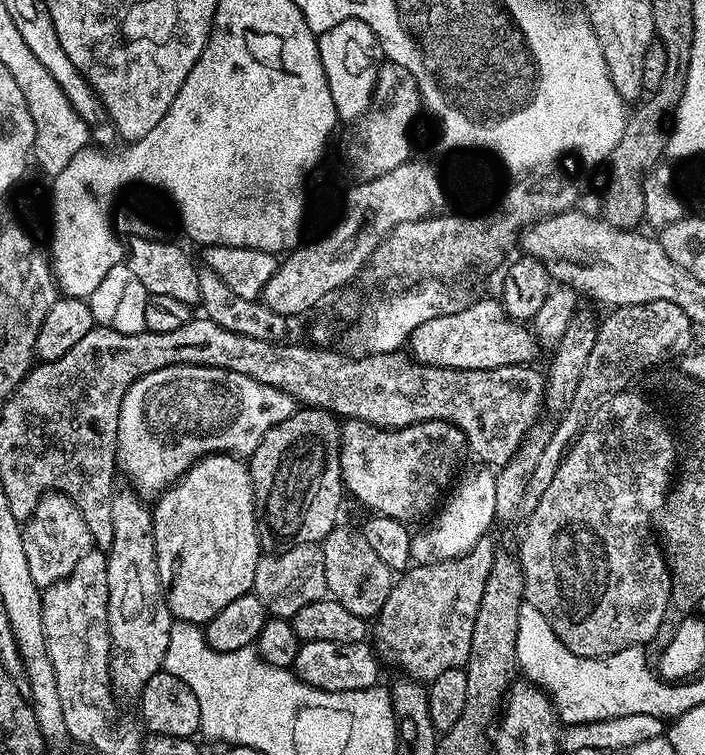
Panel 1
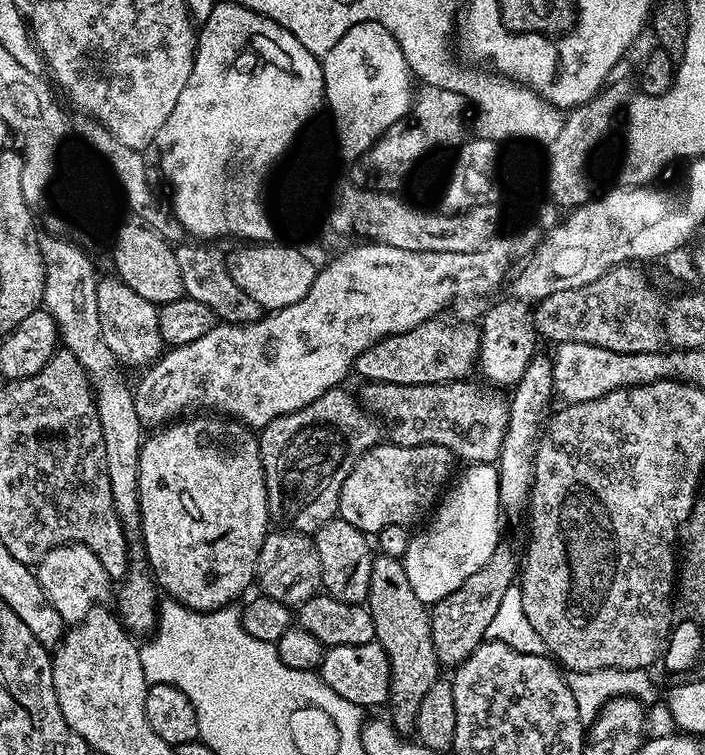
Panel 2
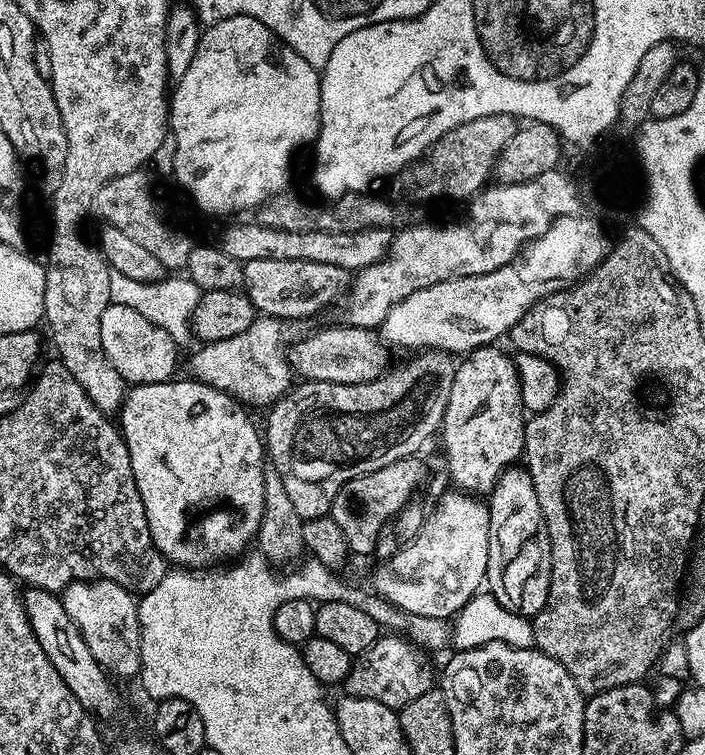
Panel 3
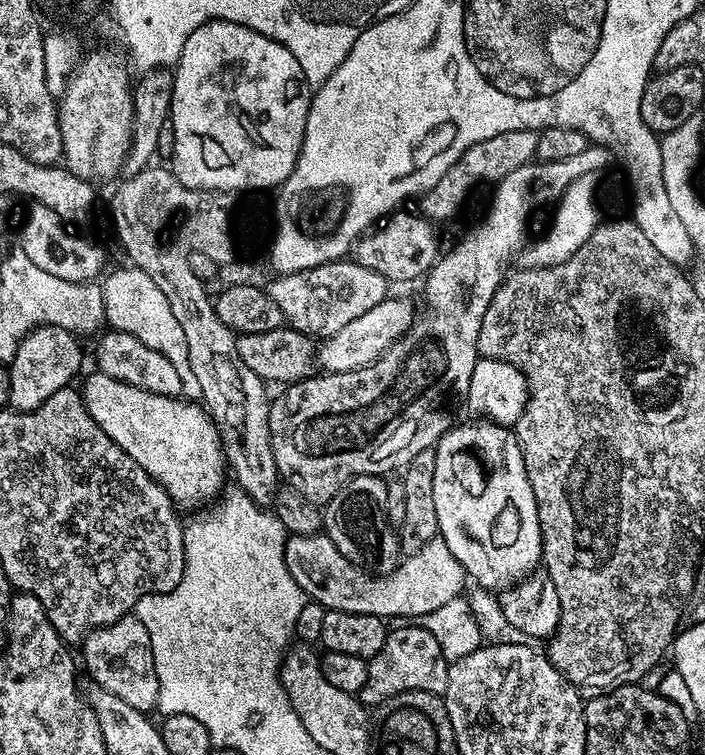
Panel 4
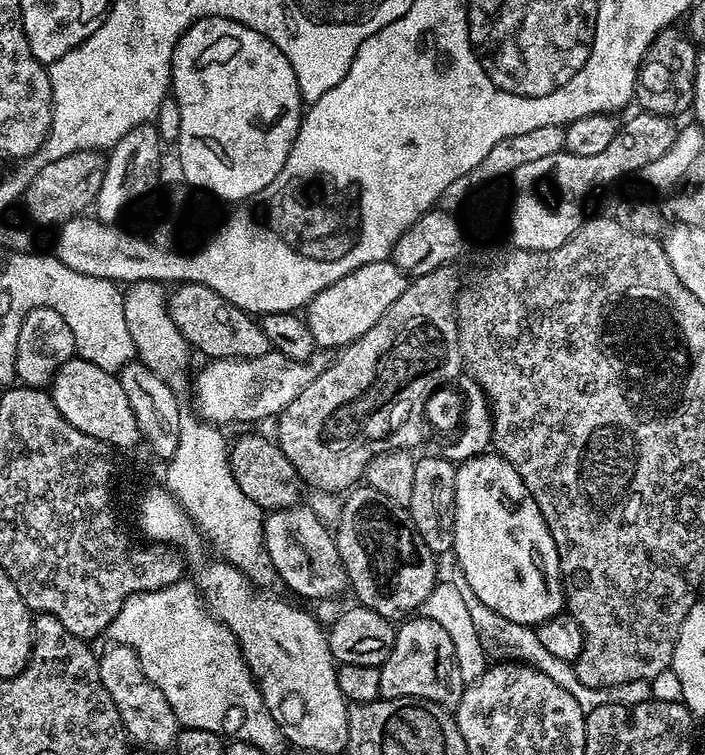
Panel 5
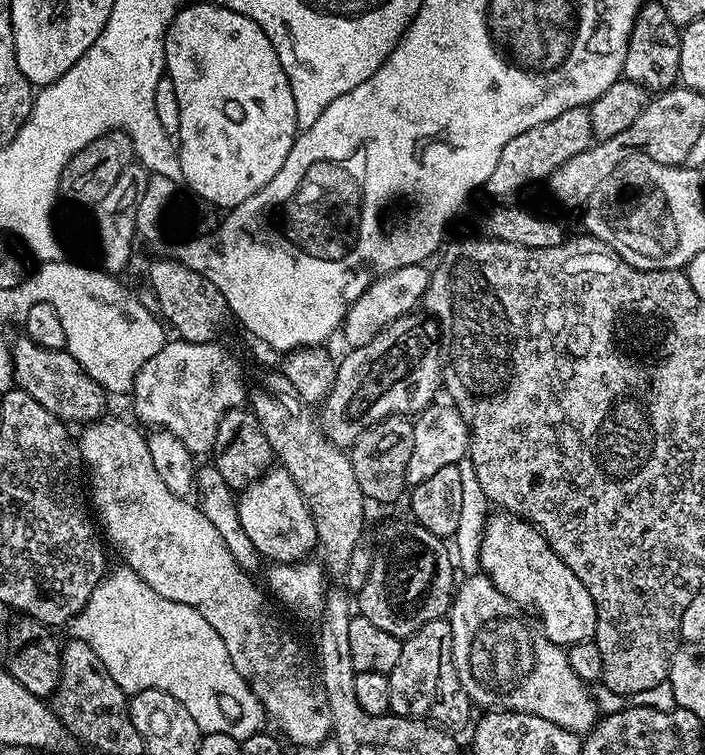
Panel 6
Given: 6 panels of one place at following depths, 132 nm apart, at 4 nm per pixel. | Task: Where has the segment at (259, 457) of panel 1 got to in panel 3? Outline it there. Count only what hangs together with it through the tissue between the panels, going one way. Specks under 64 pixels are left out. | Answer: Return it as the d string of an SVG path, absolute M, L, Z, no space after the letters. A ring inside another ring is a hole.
M424 350L413 356L416 357L413 360L406 361L401 368L389 367L383 376L365 384L335 384L334 382L322 382L321 380L297 383L295 387L285 392L275 404L271 405L269 412L272 413L268 416L268 432L266 428L266 452L270 457L271 467L282 478L282 486L286 486L286 495L290 497L290 503L294 505L294 510L298 510L301 521L329 515L338 490L346 482L350 482L355 476L361 476L374 470L382 470L382 466L390 466L390 462L398 462L403 456L419 453L421 451L419 448L431 436L435 437L439 433L444 423L444 411L446 410L446 402L450 398L450 386L454 382L457 361L449 353L439 350Z

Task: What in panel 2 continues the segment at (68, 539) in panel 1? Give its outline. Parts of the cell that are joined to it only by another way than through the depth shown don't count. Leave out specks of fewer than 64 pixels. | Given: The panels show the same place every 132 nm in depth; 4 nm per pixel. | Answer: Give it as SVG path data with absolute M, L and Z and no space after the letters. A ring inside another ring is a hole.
M59 544L57 548L51 548L35 565L34 571L49 602L65 622L84 620L88 611L108 596L109 574L84 544Z

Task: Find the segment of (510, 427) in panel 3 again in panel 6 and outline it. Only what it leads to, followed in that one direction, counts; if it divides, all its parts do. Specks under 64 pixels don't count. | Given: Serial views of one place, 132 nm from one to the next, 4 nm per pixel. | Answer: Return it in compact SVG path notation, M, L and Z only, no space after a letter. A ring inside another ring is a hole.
M494 514L487 517L487 523L484 525L483 536L481 538L481 544L479 546L479 571L483 575L490 578L490 582L494 584L496 589L513 600L515 604L519 604L521 609L529 610L533 608L534 611L540 615L540 621L538 621L539 627L542 629L545 636L550 638L550 642L561 646L571 646L573 644L582 644L591 641L596 635L596 607L594 602L590 598L590 594L586 590L586 586L582 586L582 582L578 582L578 578L574 574L574 570L570 570L566 566L566 562L562 562L562 558L558 558L558 554L548 545L546 538L528 521L520 519L515 514L496 514L500 516L494 516Z

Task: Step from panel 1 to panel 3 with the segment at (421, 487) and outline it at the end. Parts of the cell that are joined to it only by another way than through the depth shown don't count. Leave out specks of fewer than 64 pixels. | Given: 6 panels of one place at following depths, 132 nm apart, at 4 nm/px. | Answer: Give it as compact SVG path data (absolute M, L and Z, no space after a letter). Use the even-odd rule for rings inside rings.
M416 454L403 456L398 462L390 462L390 466L382 466L382 470L355 476L340 487L330 515L338 526L342 526L349 553L356 555L357 552L360 556L372 554L382 526L386 526L417 495L420 483L428 476L428 468L420 458Z

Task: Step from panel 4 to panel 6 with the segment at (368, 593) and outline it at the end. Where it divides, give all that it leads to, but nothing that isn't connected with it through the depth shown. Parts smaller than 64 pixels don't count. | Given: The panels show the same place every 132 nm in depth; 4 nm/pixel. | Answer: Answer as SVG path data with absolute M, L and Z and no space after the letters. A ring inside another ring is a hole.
M280 466L273 467L255 484L249 484L243 489L239 493L236 506L238 518L247 537L260 555L269 561L278 564L299 562L317 545L315 526L312 524L306 502L290 474Z

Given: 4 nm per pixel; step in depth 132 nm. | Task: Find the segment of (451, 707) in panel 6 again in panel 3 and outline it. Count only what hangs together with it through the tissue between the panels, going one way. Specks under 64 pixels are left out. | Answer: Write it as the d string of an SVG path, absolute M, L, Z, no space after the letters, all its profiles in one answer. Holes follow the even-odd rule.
M382 634L366 651L352 661L350 674L342 688L349 696L370 698L397 710L405 708L414 698L433 691L432 664L427 660L425 649L400 634Z

